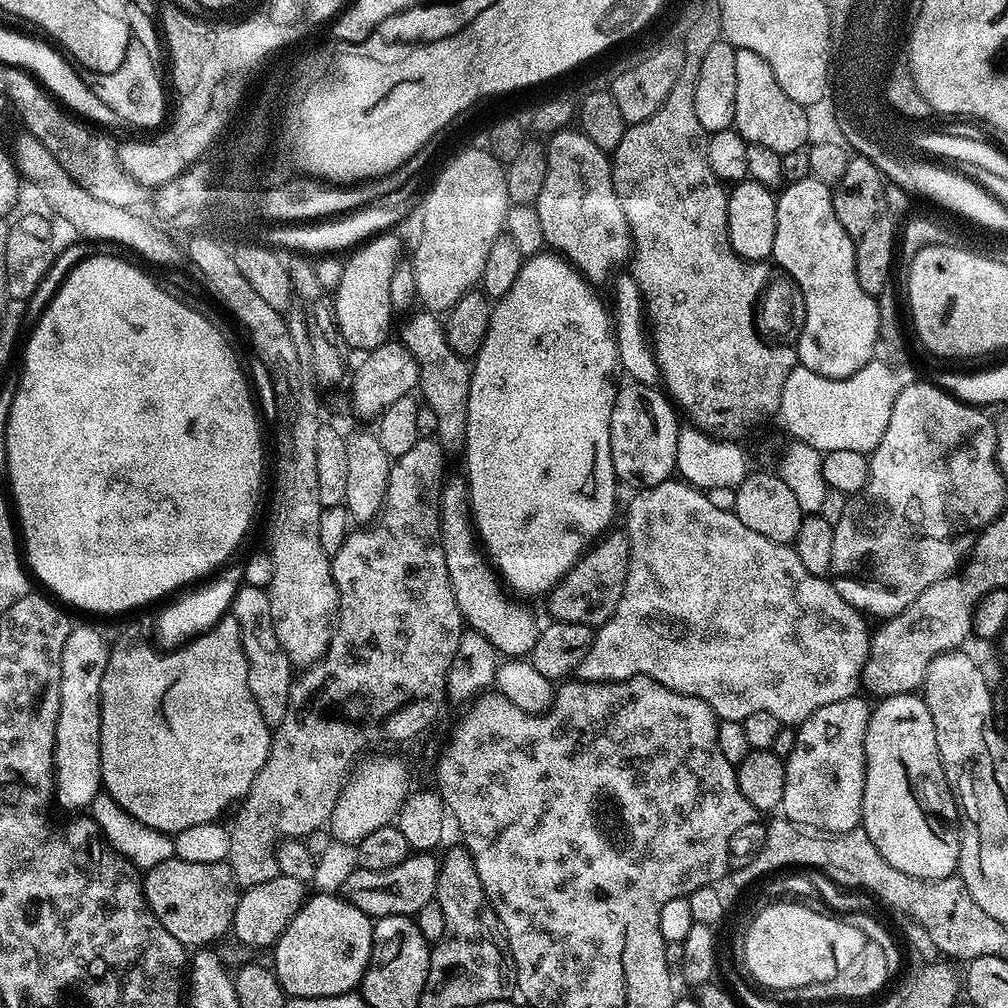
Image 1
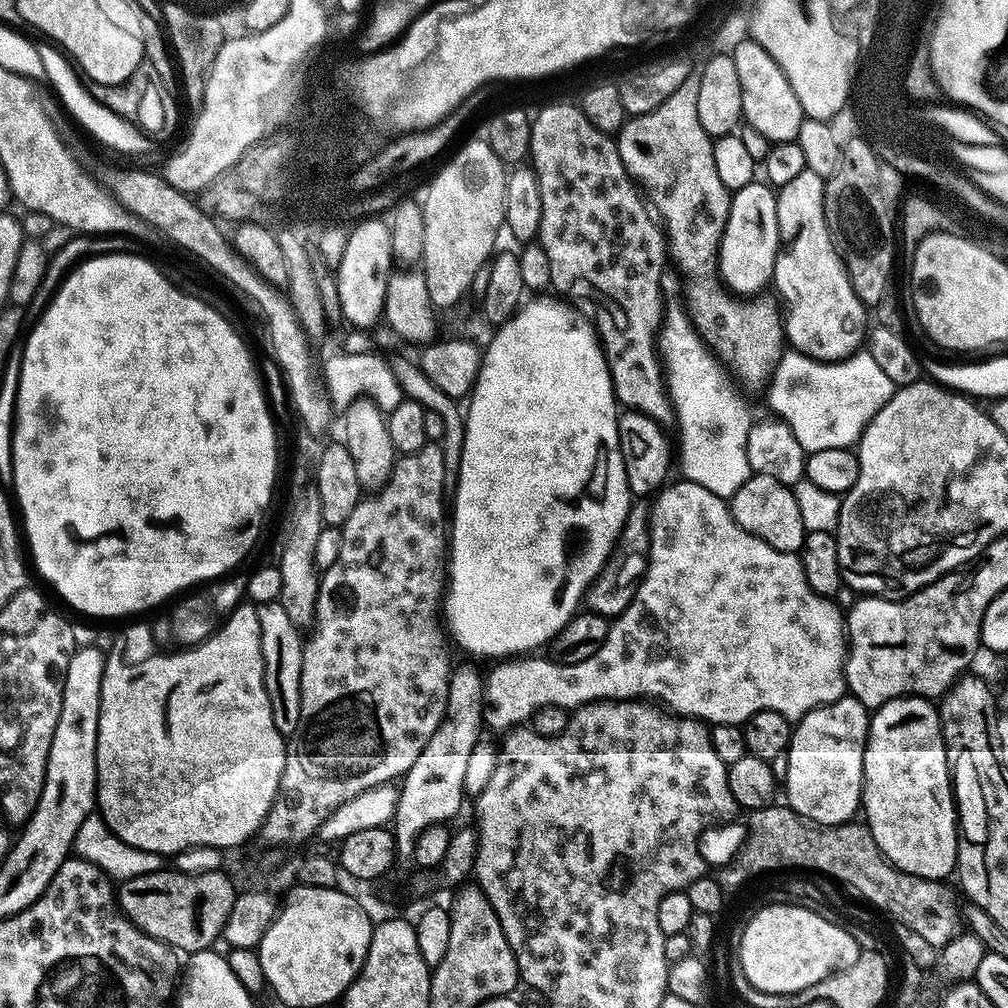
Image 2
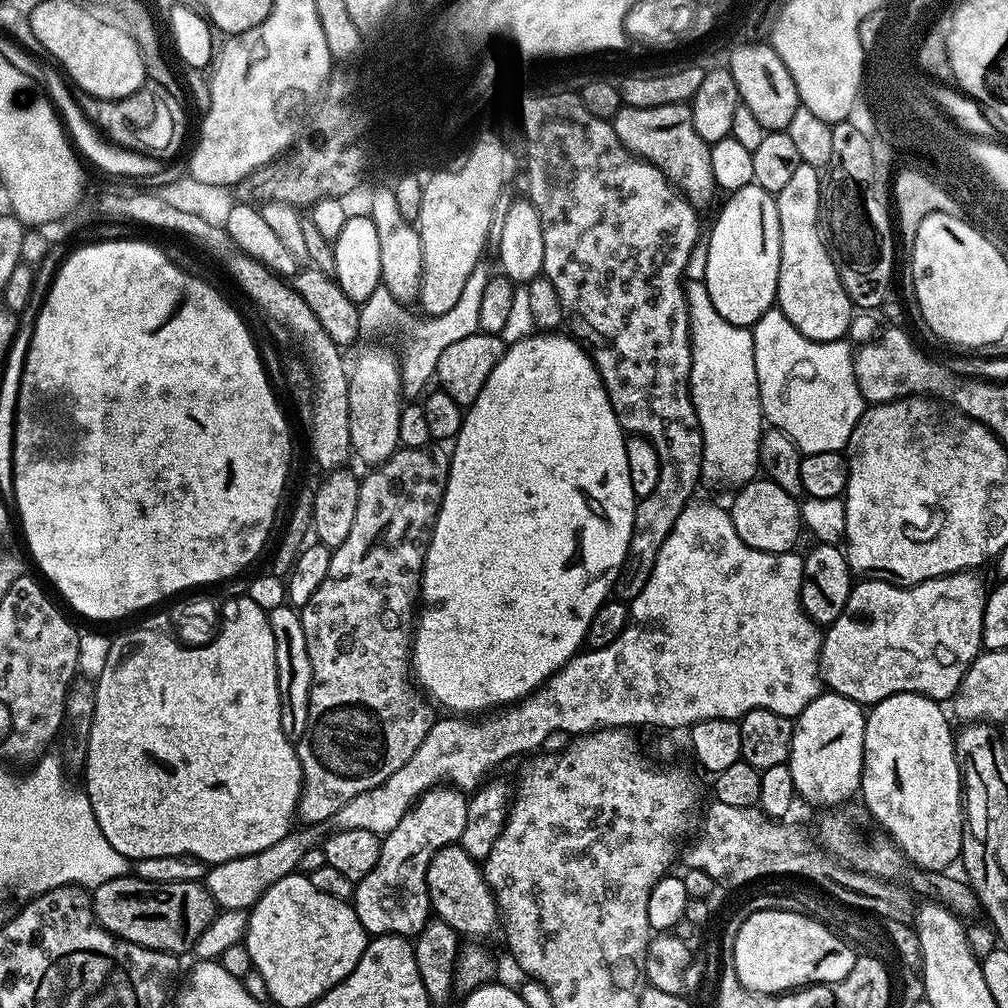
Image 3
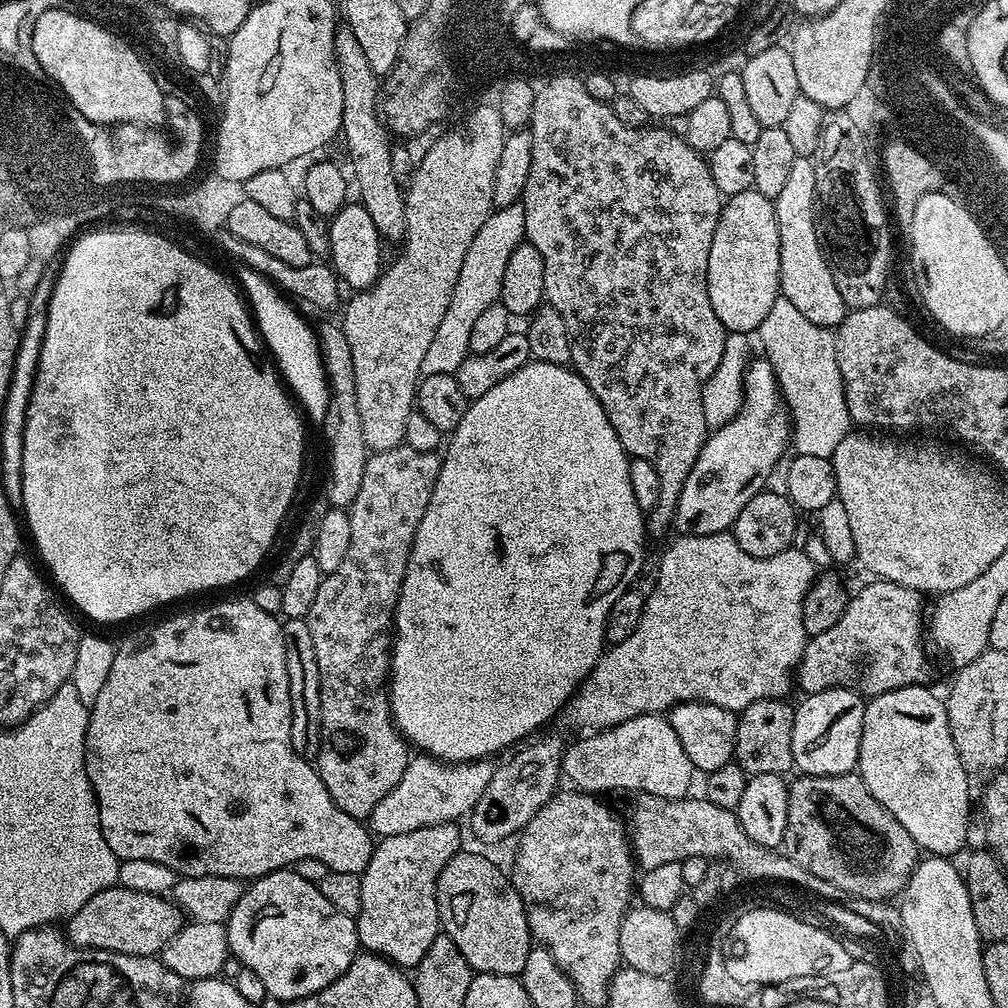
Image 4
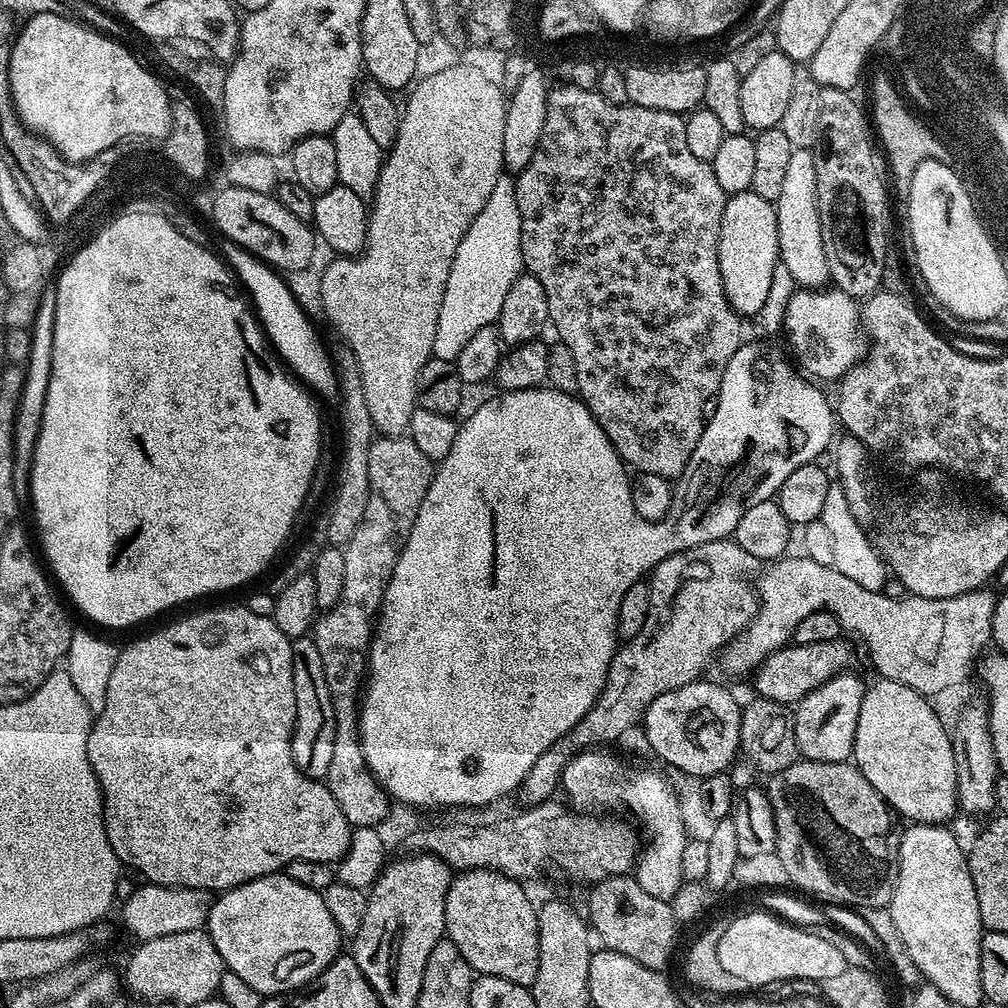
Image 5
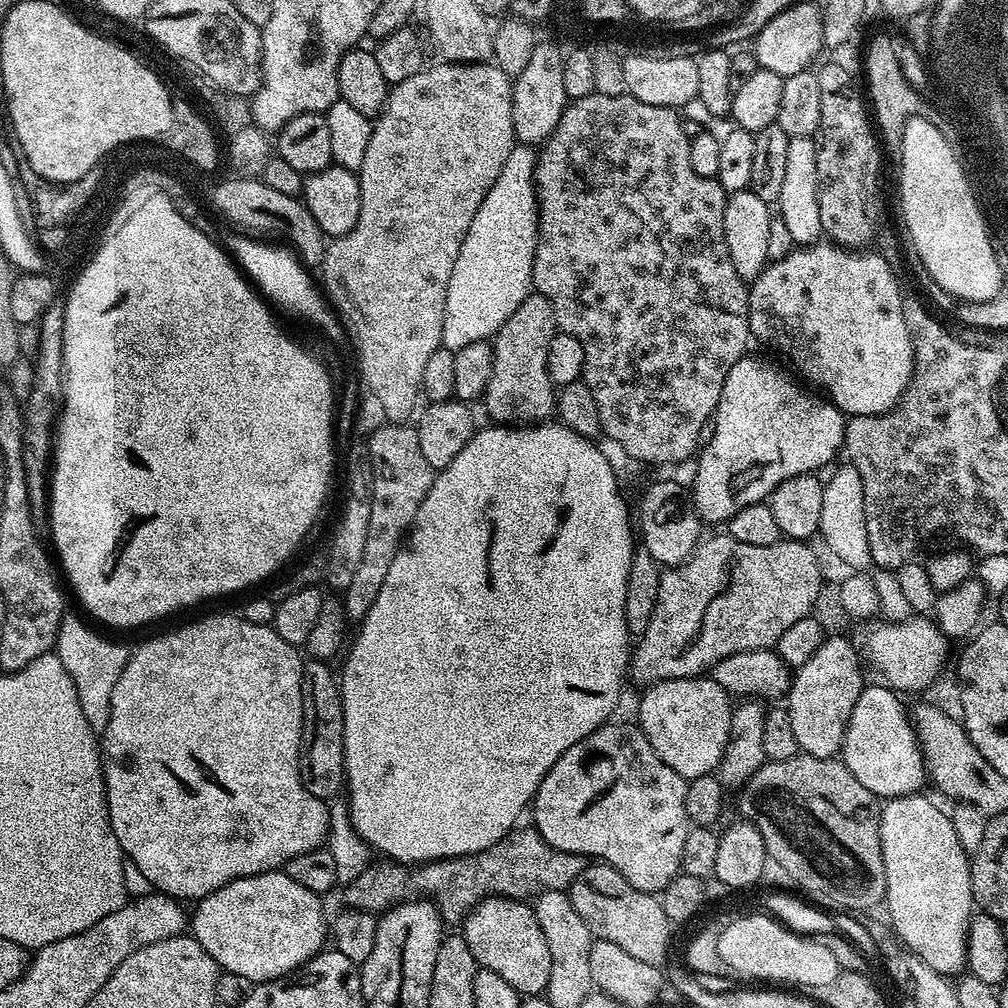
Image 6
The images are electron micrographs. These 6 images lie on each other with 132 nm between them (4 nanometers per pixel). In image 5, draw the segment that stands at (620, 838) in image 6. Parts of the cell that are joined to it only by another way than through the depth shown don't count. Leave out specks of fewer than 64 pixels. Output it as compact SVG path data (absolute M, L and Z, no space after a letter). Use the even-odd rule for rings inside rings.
M604 746L581 750L569 759L562 792L565 792L567 803L577 813L592 814L596 808L612 808L618 806L633 812L644 823L648 831L648 845L643 845L634 869L638 886L646 890L646 894L654 898L671 901L674 894L683 886L682 878L682 846L686 839L683 820L682 800L676 797L674 789L667 780L648 768L635 768L627 764Z

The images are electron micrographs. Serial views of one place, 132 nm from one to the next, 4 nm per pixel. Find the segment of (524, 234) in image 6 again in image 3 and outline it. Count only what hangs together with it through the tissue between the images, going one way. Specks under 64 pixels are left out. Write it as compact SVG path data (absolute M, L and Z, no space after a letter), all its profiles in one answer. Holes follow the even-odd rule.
M480 262L473 272L469 274L462 289L462 296L450 310L432 316L432 340L424 340L424 344L428 344L428 348L424 348L424 352L420 352L420 328L412 328L412 332L408 332L408 340L403 340L398 344L398 351L400 351L400 356L398 355L400 390L405 397L419 397L429 387L427 384L433 383L438 358L442 358L446 346L450 346L454 342L462 342L462 338L470 338L480 331L480 323L478 322L479 308L480 303L482 303L482 293L486 290L486 282L490 275L490 269L485 264Z

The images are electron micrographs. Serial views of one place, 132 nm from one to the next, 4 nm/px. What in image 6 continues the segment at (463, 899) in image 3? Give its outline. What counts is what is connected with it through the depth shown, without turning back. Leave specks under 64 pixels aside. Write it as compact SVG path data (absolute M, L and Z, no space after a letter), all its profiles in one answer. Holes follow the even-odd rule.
M487 896L464 917L462 935L477 965L499 974L521 997L536 998L547 993L550 946L546 946L546 934L542 934L542 926L538 926L536 910L531 903L512 900L509 896Z

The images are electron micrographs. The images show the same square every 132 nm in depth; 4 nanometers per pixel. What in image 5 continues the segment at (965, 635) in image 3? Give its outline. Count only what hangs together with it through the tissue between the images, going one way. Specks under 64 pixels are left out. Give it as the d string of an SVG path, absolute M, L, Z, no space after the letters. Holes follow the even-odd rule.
M841 638L830 642L816 642L814 644L789 643L769 656L757 666L756 679L757 697L773 700L779 704L795 706L806 694L810 694L818 686L825 684L830 678L849 671L852 664L852 648L847 639Z

